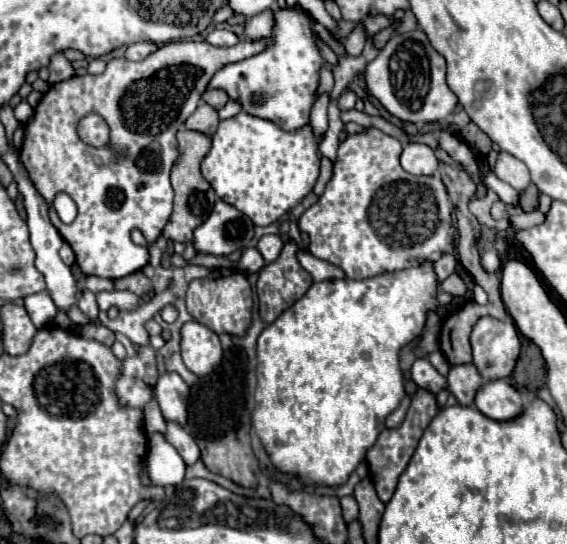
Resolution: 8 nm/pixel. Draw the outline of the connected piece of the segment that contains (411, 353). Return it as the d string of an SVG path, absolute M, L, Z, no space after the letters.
M428 312L428 320L424 326L422 336L418 336L412 344L408 344L402 354L400 354L400 364L402 364L402 372L404 378L410 378L410 366L414 364L416 358L428 358L430 352L438 350L438 336L440 336L440 326L442 326L442 318L436 312Z

